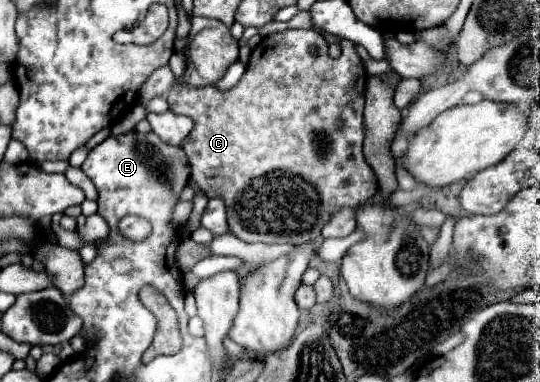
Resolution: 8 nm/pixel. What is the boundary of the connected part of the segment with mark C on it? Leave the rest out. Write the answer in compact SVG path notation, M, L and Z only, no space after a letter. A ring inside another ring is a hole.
M292 29L292 31L282 31L276 35L270 35L266 39L262 39L262 43L252 51L250 57L250 65L246 69L246 73L242 75L240 83L228 91L218 91L214 85L206 85L206 87L190 87L182 81L176 81L168 93L168 105L170 111L178 113L178 115L186 115L194 121L194 129L190 131L190 135L184 139L182 149L186 151L190 169L192 169L192 181L208 195L208 197L220 197L226 205L226 213L228 213L228 227L230 233L234 233L238 239L246 241L246 243L290 243L290 245L304 245L312 239L320 237L322 227L344 207L350 209L358 209L358 205L364 205L366 201L370 201L376 191L378 191L378 183L376 183L376 175L370 169L370 165L364 161L362 157L362 139L364 139L364 129L362 129L362 111L364 111L364 65L358 57L358 53L354 51L354 43L352 41L342 41L340 43L342 53L340 57L330 57L328 55L328 45L326 41L314 33L314 31L302 31L302 29ZM338 119L344 121L344 129L340 129Z

